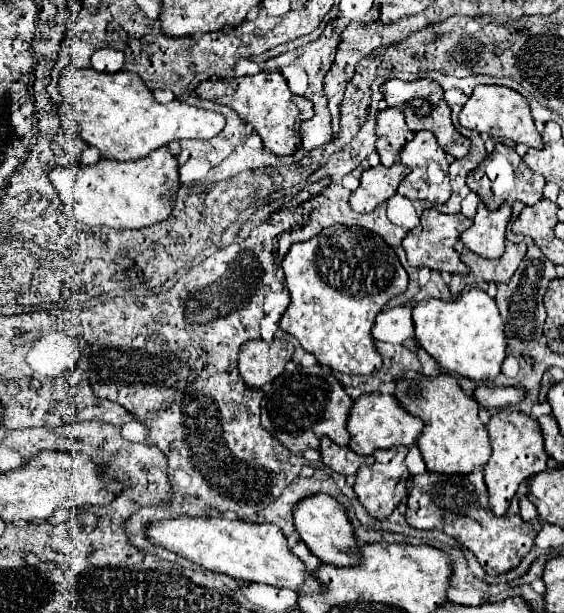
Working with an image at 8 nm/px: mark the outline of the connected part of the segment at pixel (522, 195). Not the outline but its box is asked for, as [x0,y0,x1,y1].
[466,142,546,210]

